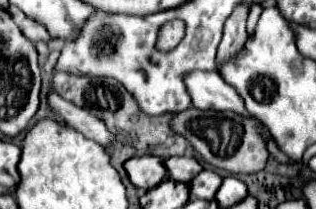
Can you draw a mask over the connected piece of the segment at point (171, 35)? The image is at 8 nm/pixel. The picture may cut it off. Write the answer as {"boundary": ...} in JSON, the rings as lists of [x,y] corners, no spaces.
{"boundary":[[[170,21],[160,29],[160,37],[158,37],[158,47],[162,51],[170,51],[174,49],[180,39],[184,37],[184,23],[182,21]]]}

